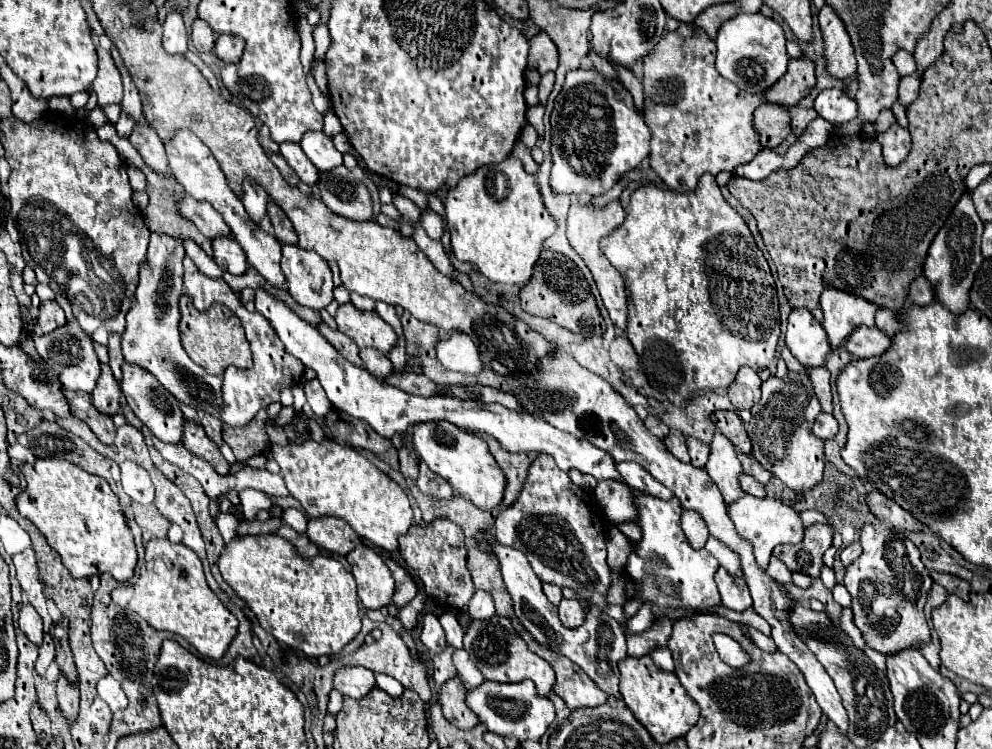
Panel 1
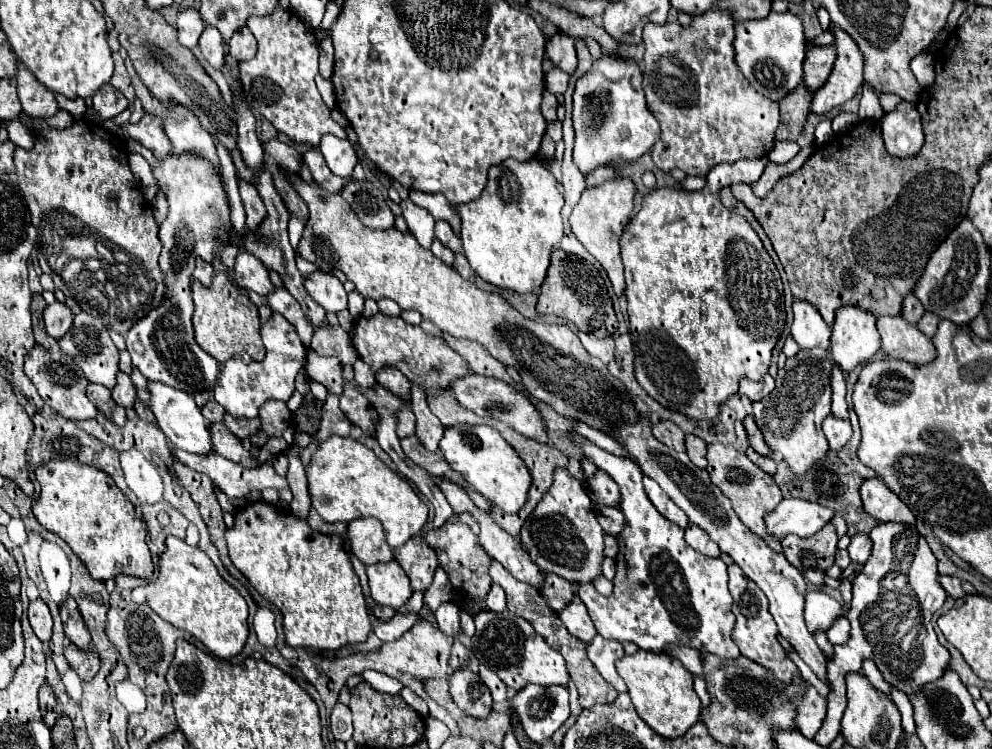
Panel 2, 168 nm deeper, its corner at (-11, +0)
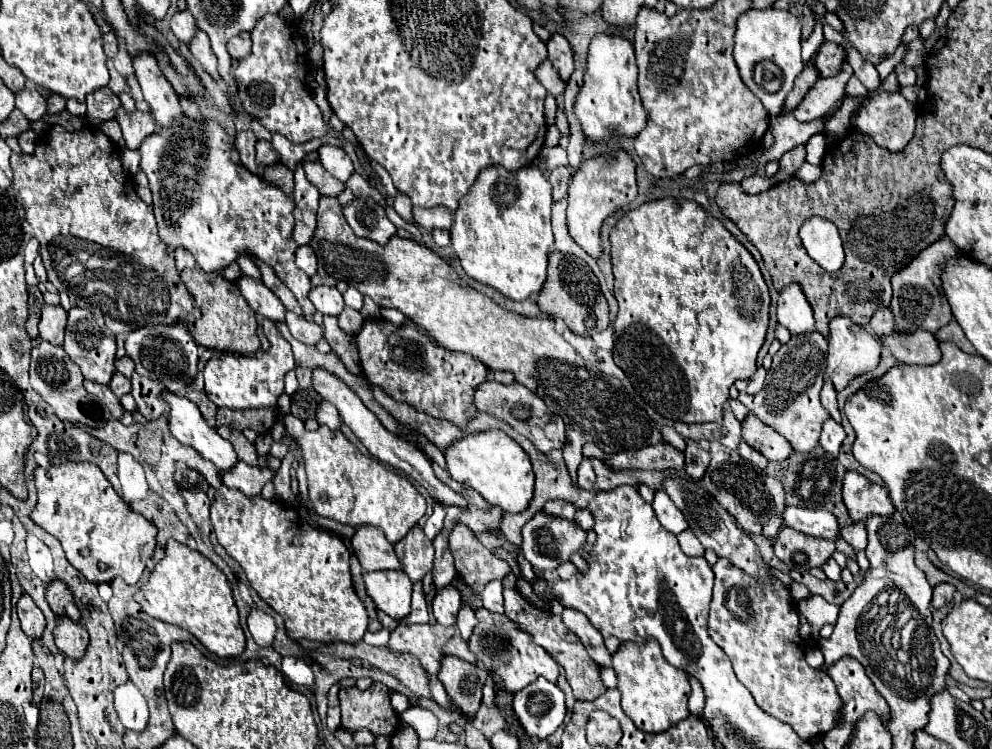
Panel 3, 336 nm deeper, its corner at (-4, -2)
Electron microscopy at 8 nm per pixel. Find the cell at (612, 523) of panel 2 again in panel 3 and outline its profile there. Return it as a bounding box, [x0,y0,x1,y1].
[574,510,594,532]

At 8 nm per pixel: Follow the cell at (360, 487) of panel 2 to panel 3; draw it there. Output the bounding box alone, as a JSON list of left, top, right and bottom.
[294,426,426,544]

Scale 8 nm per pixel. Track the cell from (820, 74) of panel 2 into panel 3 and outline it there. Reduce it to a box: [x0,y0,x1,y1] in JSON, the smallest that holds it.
[812,42,846,78]

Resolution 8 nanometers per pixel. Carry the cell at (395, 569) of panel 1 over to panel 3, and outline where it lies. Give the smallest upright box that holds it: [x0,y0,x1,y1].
[394,526,434,582]

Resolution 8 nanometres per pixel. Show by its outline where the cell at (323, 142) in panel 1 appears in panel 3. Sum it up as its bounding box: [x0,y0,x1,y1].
[318,146,354,182]

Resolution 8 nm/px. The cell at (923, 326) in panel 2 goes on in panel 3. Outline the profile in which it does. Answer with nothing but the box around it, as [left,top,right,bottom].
[936,322,976,354]

